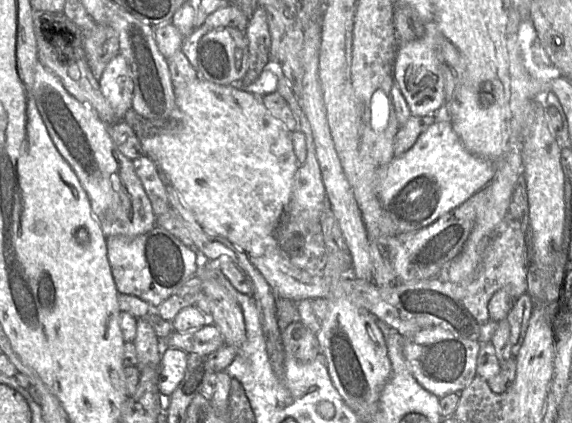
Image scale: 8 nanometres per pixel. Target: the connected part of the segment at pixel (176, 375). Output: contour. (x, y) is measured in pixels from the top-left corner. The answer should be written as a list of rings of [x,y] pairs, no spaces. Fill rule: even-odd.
[[[163,348],[159,366],[159,392],[168,398],[181,382],[187,364],[187,353],[181,349]]]

